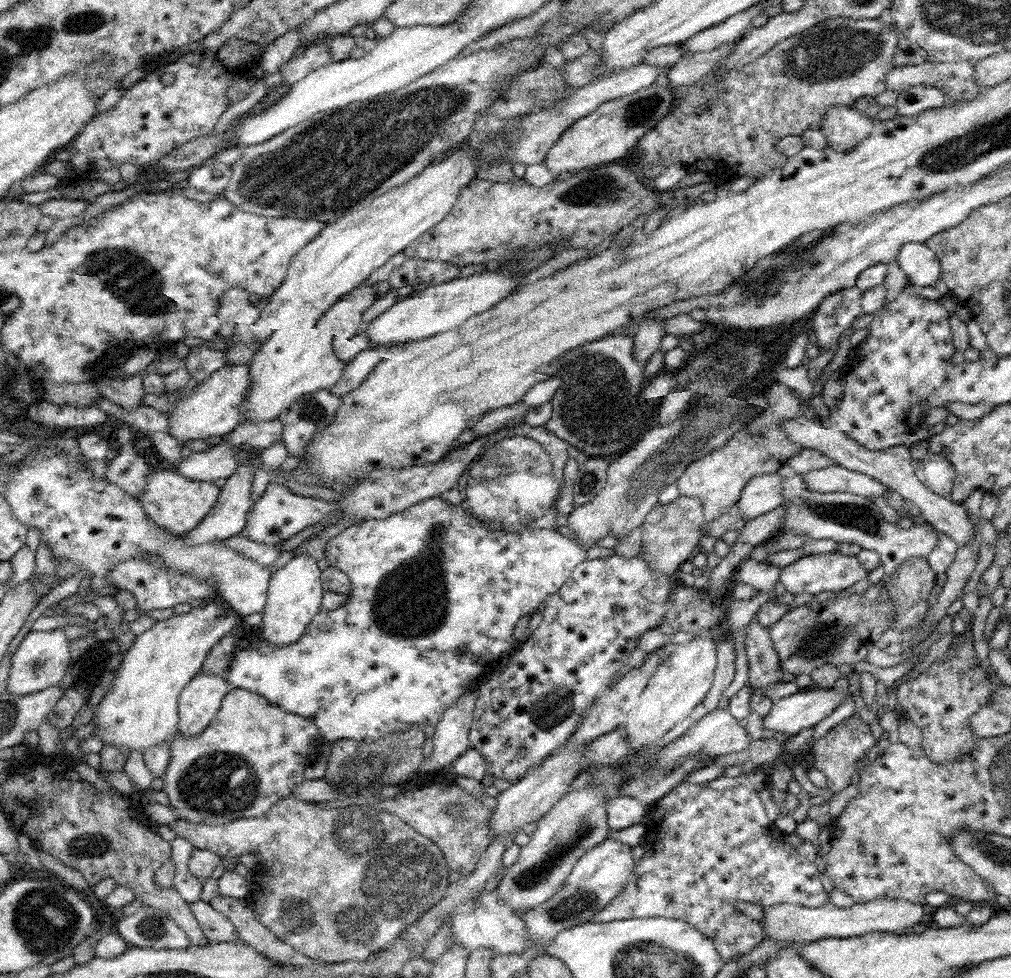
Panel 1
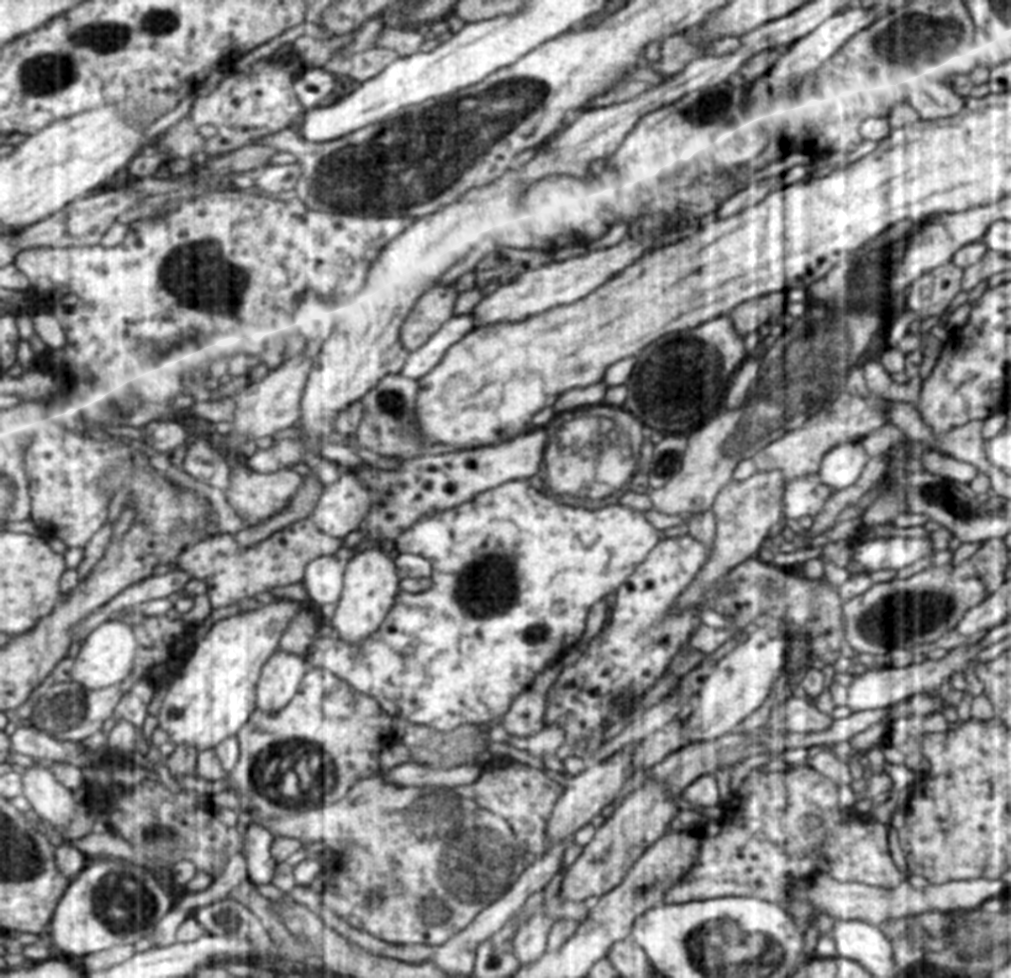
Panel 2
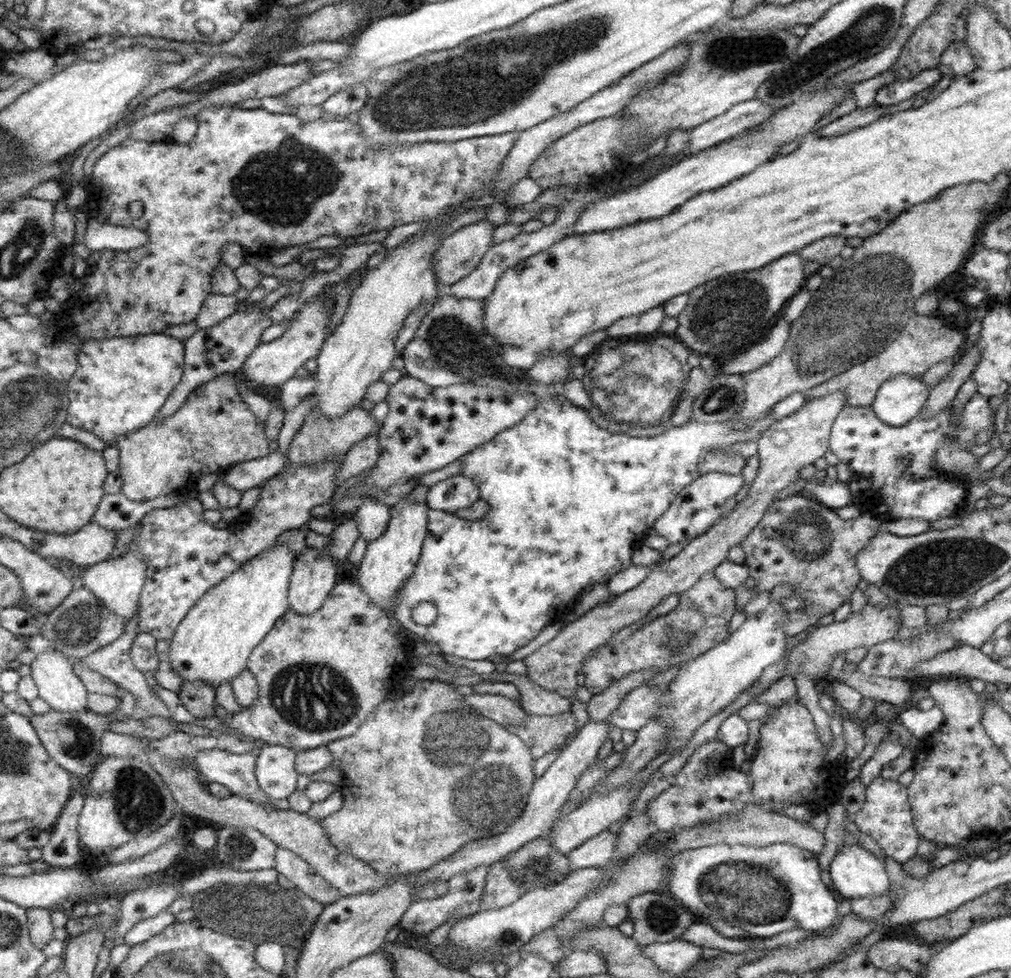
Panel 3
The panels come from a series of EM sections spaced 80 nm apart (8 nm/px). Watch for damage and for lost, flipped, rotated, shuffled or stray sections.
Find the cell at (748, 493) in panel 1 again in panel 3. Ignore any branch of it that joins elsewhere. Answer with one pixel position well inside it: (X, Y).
(898, 401)

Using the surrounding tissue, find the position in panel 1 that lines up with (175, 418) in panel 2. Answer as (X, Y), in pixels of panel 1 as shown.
(102, 431)

